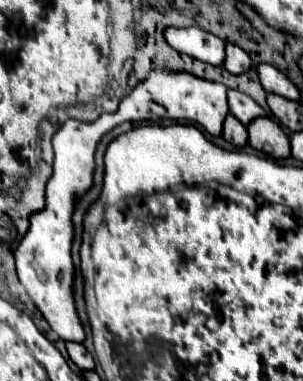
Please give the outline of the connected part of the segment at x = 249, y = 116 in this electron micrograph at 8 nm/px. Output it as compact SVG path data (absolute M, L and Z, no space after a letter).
M237 89L229 91L227 99L229 99L229 111L231 111L243 125L251 123L255 117L265 115L265 111L263 111L251 97L239 93Z

